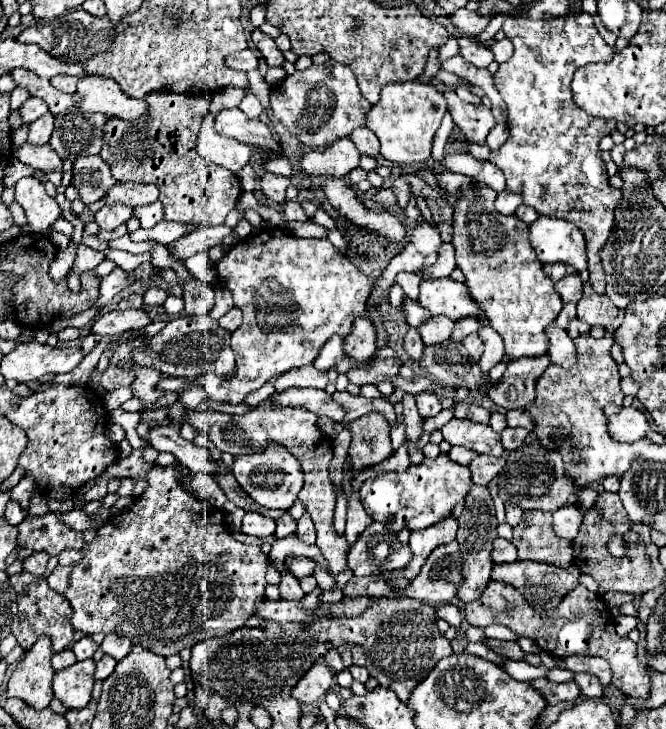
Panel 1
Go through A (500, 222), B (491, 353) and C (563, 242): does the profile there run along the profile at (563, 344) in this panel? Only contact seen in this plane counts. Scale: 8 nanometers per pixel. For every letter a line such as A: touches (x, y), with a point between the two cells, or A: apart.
A: touches (547, 335)
B: apart
C: apart

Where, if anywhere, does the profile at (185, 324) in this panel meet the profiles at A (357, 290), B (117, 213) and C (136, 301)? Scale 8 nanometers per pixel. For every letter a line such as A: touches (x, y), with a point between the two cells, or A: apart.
A: touches (233, 355)
B: apart
C: apart

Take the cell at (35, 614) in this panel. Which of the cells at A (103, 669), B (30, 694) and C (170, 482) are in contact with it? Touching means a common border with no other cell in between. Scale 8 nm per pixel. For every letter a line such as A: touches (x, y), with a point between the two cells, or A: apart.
A: apart
B: touches (39, 637)
C: touches (66, 599)

